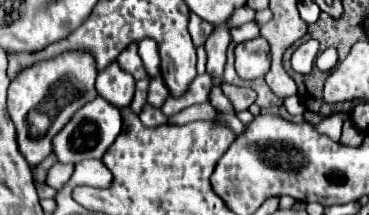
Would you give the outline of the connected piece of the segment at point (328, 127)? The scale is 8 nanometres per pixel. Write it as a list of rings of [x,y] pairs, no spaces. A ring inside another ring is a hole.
[[[340,111],[340,113],[334,113],[334,115],[330,115],[330,117],[322,117],[322,121],[314,123],[312,127],[314,127],[318,133],[328,135],[330,139],[338,141],[338,139],[340,139],[340,131],[342,131],[342,123],[344,123],[346,115],[348,115],[346,111]]]

